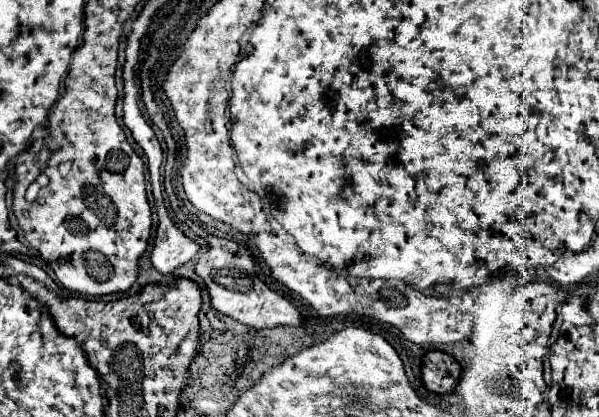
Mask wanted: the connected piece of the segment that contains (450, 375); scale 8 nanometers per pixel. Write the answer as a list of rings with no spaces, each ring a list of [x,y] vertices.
[[[428,352],[422,358],[422,382],[432,394],[452,394],[460,380],[460,364],[446,352]]]

